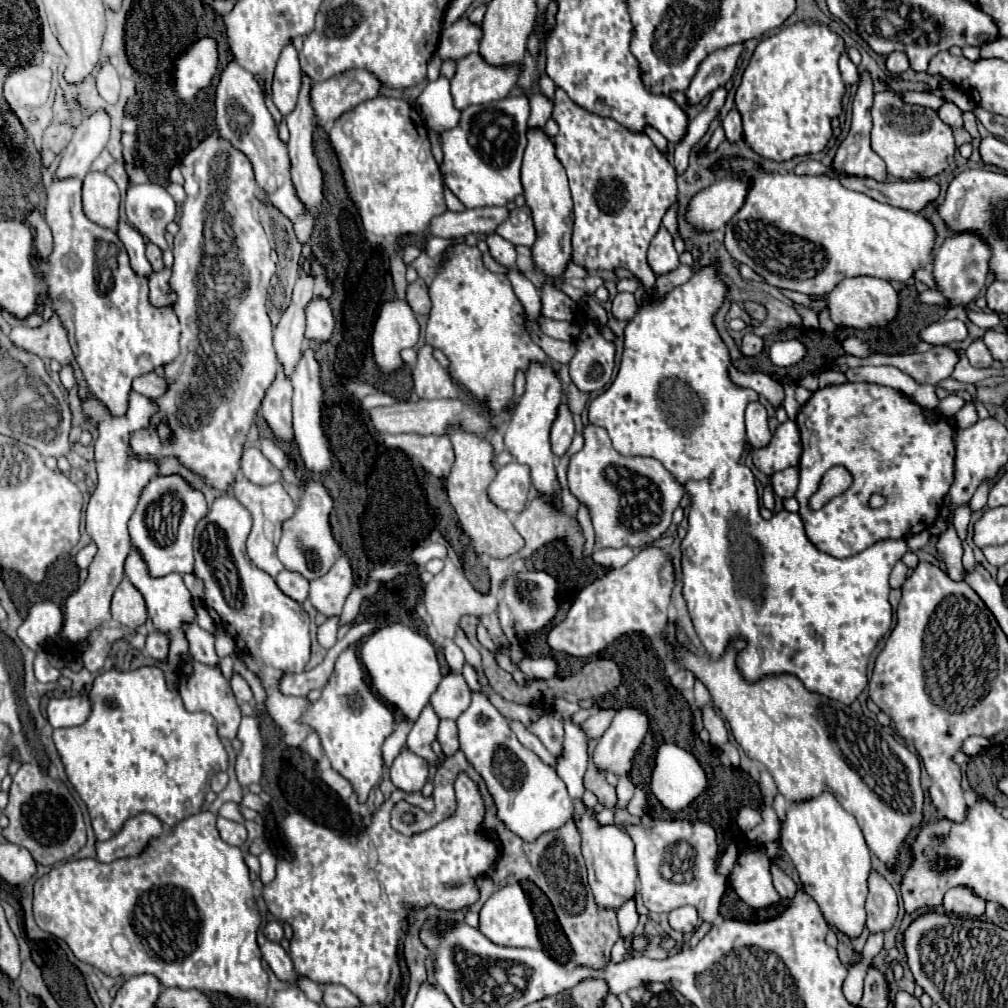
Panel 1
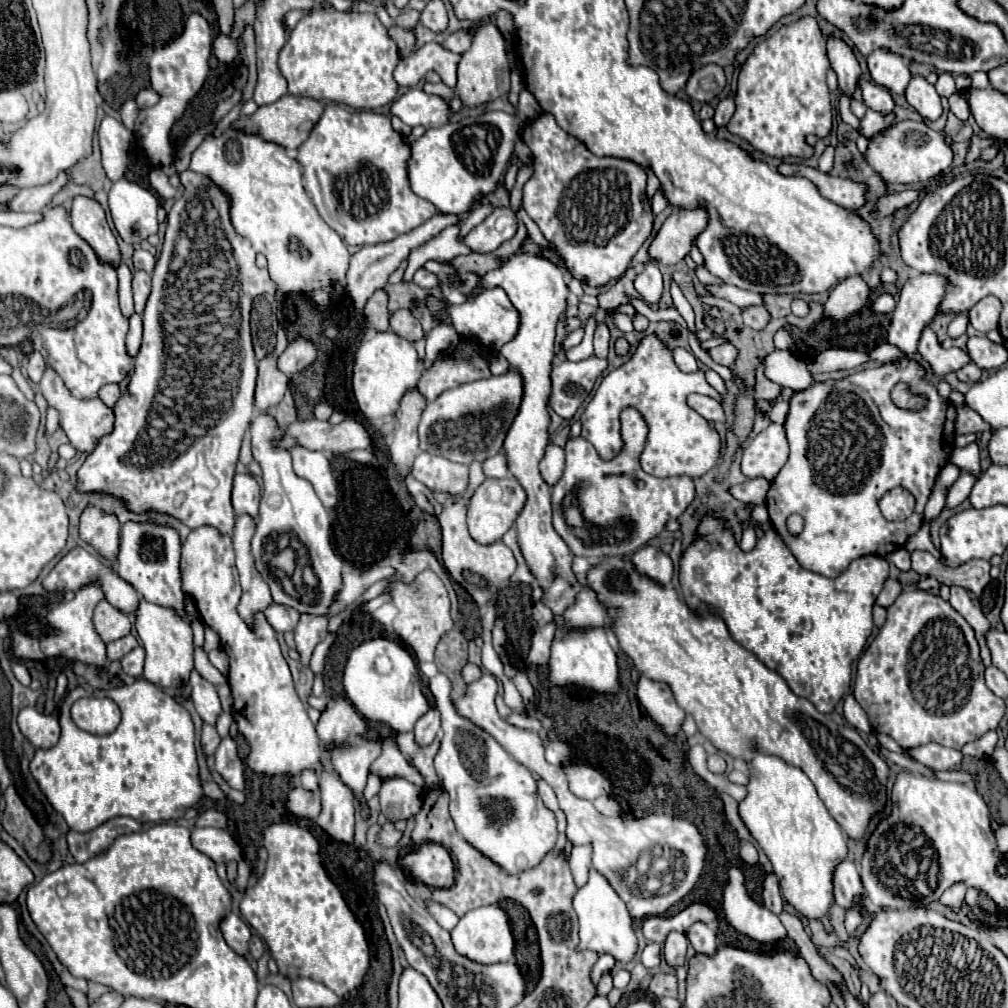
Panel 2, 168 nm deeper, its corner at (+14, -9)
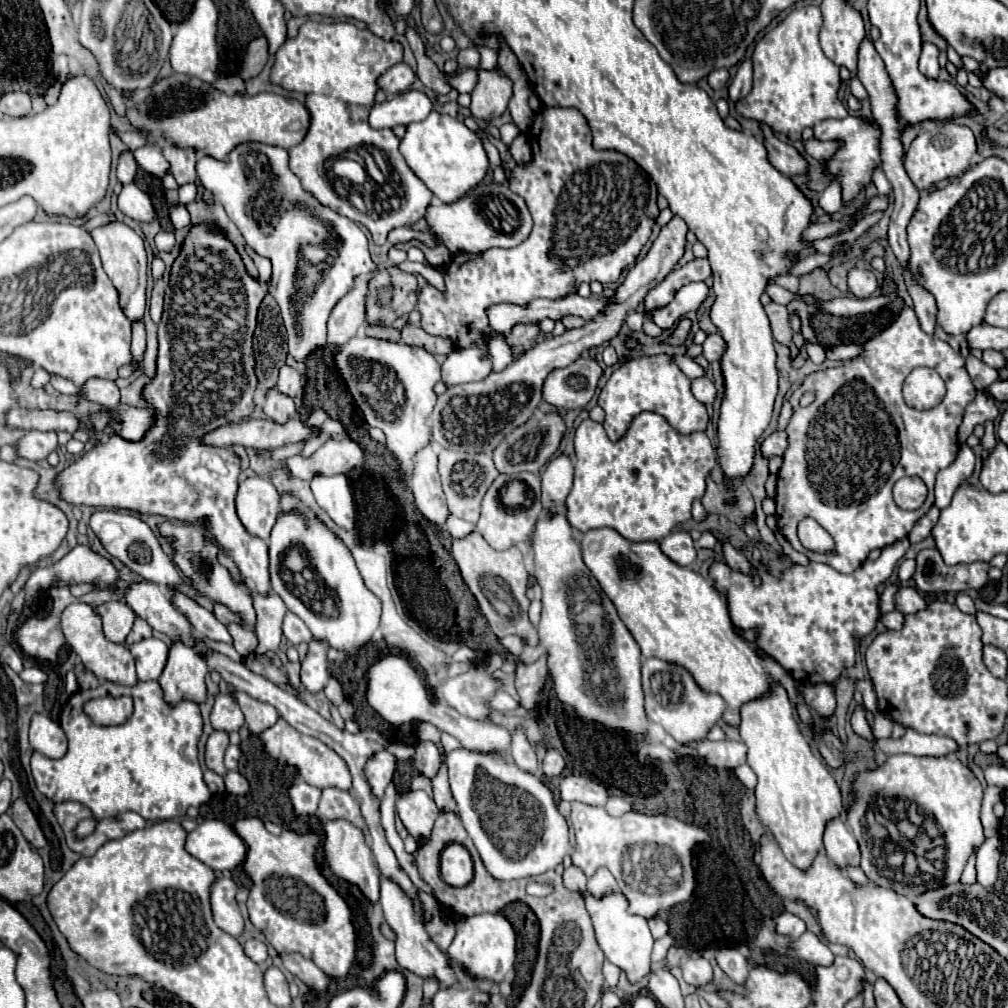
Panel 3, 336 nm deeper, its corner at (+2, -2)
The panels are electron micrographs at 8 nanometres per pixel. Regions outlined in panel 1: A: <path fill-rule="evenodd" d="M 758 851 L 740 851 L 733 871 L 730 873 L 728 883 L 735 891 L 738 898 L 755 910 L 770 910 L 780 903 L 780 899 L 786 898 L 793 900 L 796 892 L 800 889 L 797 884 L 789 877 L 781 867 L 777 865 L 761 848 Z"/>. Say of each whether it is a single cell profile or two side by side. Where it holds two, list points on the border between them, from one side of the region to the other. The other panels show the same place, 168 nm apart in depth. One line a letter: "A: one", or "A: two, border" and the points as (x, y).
A: two, border (772, 861), (770, 863), (772, 884), (775, 890), (782, 896)

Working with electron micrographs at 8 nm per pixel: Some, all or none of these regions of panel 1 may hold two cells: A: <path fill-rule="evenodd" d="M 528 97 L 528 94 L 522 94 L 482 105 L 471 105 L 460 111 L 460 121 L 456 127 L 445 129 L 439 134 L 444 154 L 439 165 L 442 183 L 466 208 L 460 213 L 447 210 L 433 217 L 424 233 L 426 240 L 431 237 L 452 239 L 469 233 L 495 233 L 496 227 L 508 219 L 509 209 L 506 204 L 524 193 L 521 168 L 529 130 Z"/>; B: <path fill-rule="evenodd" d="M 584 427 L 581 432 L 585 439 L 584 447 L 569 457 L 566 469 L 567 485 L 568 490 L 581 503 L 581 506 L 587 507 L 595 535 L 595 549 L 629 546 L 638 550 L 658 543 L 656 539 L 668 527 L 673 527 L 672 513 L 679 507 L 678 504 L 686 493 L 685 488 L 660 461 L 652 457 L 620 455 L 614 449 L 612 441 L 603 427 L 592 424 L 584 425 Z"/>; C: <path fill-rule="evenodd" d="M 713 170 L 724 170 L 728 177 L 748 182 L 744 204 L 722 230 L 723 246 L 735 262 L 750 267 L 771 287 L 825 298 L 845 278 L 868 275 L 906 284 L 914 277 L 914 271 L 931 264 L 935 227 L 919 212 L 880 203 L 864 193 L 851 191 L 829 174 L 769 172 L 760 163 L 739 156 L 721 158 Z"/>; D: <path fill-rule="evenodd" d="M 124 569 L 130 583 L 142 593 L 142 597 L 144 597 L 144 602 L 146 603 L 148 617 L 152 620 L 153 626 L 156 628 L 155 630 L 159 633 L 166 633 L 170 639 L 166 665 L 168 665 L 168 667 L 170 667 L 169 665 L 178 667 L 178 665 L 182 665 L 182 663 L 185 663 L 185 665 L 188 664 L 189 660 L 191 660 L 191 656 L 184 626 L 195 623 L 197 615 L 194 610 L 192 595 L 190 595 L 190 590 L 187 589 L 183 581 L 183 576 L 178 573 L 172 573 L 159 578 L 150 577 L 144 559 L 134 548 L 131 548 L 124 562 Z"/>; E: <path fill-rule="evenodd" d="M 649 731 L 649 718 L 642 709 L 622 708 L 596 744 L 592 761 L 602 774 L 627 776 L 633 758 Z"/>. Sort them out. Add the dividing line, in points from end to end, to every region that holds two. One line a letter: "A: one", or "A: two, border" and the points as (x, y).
A: two, border (505, 206), (485, 205), (466, 208)
B: one
C: one
D: one
E: one

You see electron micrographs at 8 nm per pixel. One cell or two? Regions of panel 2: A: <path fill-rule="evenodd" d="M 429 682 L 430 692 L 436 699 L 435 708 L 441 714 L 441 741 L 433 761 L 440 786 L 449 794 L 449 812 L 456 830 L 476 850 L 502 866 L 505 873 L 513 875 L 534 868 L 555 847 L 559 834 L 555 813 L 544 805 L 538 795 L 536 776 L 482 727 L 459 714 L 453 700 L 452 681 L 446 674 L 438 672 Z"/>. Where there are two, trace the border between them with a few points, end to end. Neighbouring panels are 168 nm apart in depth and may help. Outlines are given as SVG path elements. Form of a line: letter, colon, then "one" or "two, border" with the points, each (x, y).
A: one

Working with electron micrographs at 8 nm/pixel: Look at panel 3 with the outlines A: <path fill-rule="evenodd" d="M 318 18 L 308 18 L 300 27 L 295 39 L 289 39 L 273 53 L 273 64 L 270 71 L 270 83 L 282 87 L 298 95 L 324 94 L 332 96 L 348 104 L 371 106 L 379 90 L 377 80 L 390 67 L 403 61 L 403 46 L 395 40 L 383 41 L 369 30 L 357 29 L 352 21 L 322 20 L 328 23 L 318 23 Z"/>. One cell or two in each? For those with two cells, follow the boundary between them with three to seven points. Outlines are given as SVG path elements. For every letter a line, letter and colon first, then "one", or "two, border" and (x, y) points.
A: one

